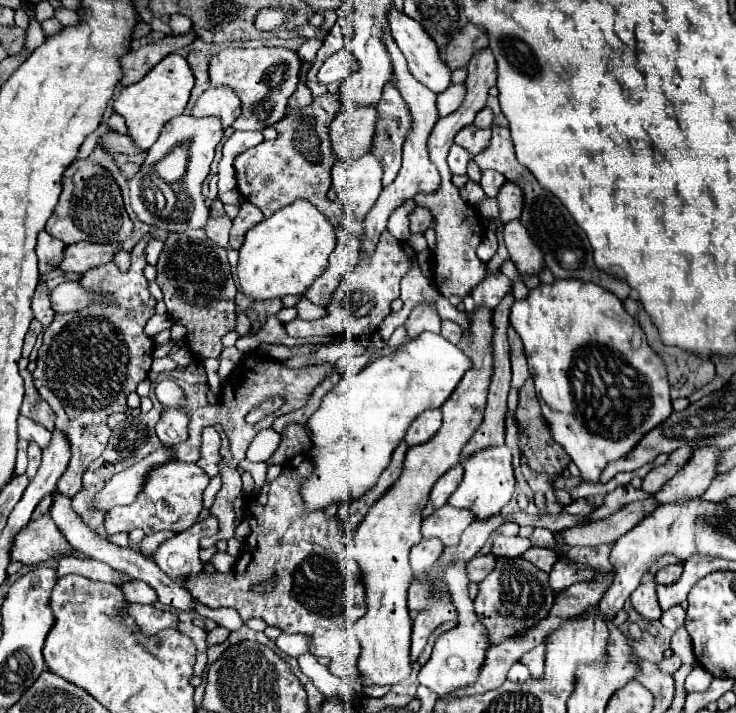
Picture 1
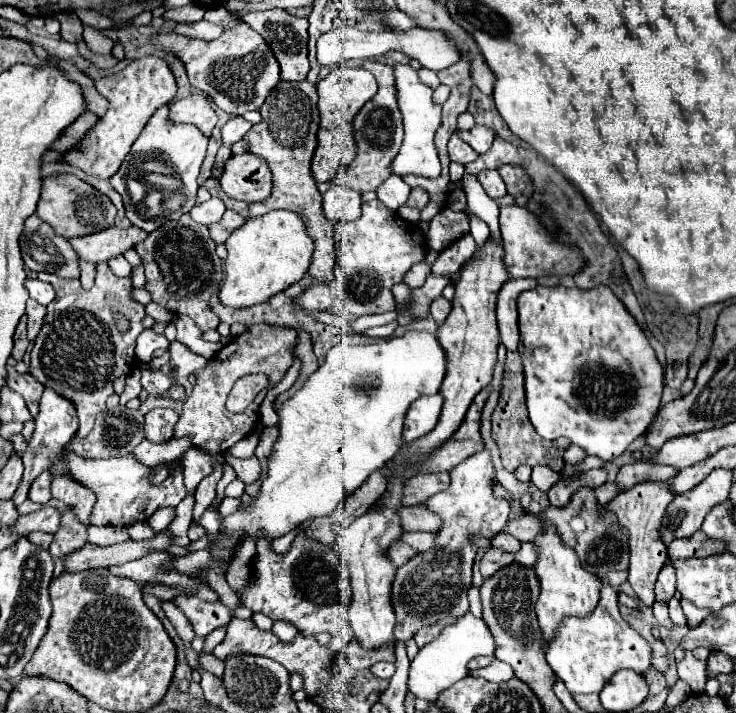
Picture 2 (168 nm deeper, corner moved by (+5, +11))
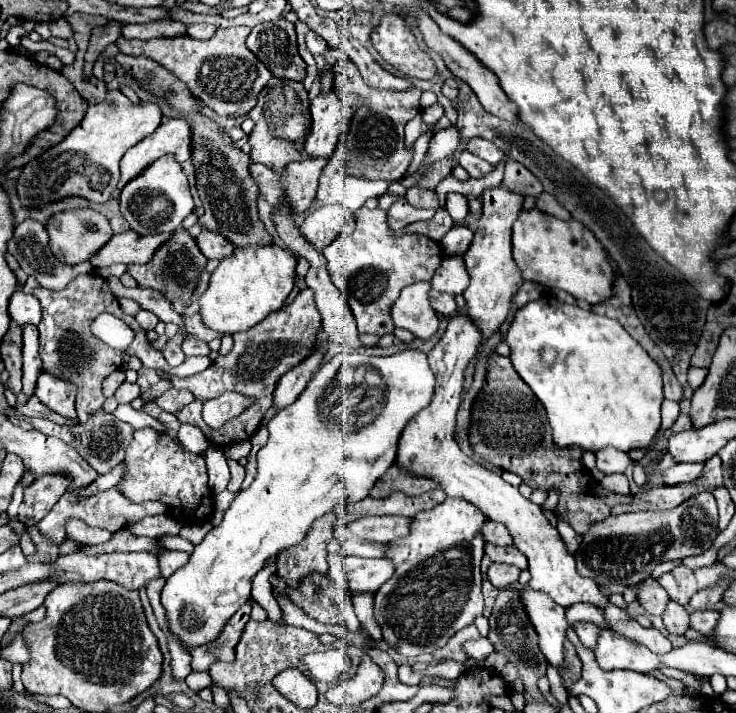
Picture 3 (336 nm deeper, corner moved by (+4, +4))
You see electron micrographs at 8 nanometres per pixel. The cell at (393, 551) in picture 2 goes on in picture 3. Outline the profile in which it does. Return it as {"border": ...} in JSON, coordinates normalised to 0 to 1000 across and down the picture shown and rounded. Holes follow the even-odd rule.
{"border":[[[466,781],[466,801],[474,818],[474,835],[510,832],[526,812],[531,812],[537,795],[529,784],[493,784]]]}

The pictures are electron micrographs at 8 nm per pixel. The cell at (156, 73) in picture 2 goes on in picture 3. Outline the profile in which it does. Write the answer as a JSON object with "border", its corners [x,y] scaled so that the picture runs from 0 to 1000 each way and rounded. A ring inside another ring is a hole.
{"border":[[[148,128],[145,136],[124,147],[115,164],[83,201],[58,212],[31,234],[20,254],[23,273],[34,293],[53,293],[88,276],[113,276],[124,285],[143,285],[162,257],[162,226],[173,209],[202,192],[219,173],[219,153],[211,144],[178,147],[164,128]]]}

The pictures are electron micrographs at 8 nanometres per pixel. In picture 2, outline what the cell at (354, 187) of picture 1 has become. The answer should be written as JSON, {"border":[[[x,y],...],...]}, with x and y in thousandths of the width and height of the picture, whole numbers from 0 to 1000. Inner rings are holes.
{"border":[[[448,261],[448,266],[438,275],[440,278],[440,300],[454,314],[476,311],[489,306],[489,266],[478,266],[473,261]]]}

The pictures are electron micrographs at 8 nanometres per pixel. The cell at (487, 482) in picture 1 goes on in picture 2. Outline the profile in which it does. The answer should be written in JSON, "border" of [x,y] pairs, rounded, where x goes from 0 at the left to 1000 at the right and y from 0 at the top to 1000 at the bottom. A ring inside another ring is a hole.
{"border":[[[663,631],[647,634],[630,648],[625,648],[611,662],[614,679],[609,687],[582,698],[576,704],[579,712],[598,721],[603,729],[601,743],[592,749],[595,763],[584,774],[573,774],[565,783],[554,785],[541,797],[538,813],[533,819],[533,847],[538,856],[538,898],[557,898],[568,881],[592,875],[606,864],[628,864],[636,858],[636,825],[641,819],[641,788],[647,780],[644,766],[636,763],[639,749],[649,749],[658,755],[674,752],[693,721],[693,710],[688,701],[671,696],[674,682],[674,659]]]}

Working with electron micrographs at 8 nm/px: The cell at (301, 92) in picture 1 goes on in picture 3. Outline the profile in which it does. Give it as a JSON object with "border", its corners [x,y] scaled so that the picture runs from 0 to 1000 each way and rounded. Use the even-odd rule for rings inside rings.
{"border":[[[379,27],[346,35],[336,52],[336,66],[374,108],[412,114],[414,86],[404,74],[398,32]]]}

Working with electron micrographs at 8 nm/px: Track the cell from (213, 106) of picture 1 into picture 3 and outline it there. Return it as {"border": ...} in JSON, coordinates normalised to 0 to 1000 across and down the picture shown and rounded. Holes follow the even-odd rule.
{"border":[[[227,167],[213,178],[213,184],[205,192],[197,192],[192,201],[178,206],[167,223],[164,223],[164,257],[159,259],[159,268],[154,268],[151,279],[159,279],[164,271],[164,262],[175,257],[175,251],[183,251],[202,234],[202,229],[213,226],[221,217],[235,217],[240,229],[249,229],[260,217],[260,184],[257,175],[249,167]]]}

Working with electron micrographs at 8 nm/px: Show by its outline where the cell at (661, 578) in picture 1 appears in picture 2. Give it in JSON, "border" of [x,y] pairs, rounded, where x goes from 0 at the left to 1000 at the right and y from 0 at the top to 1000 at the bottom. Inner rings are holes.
{"border":[[[905,788],[891,813],[891,842],[908,844],[916,833],[918,833],[918,799],[913,797],[910,788]]]}

